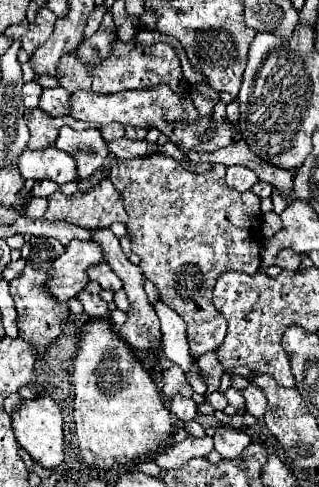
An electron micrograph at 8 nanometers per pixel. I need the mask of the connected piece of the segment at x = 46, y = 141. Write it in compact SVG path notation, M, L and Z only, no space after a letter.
M40 108L26 110L24 118L26 118L26 124L30 128L30 142L28 142L30 150L44 150L44 148L54 146L62 126L72 126L74 130L84 130L86 126L94 126L94 124L78 122L76 118L70 118L70 116L52 118L52 116L44 114Z

